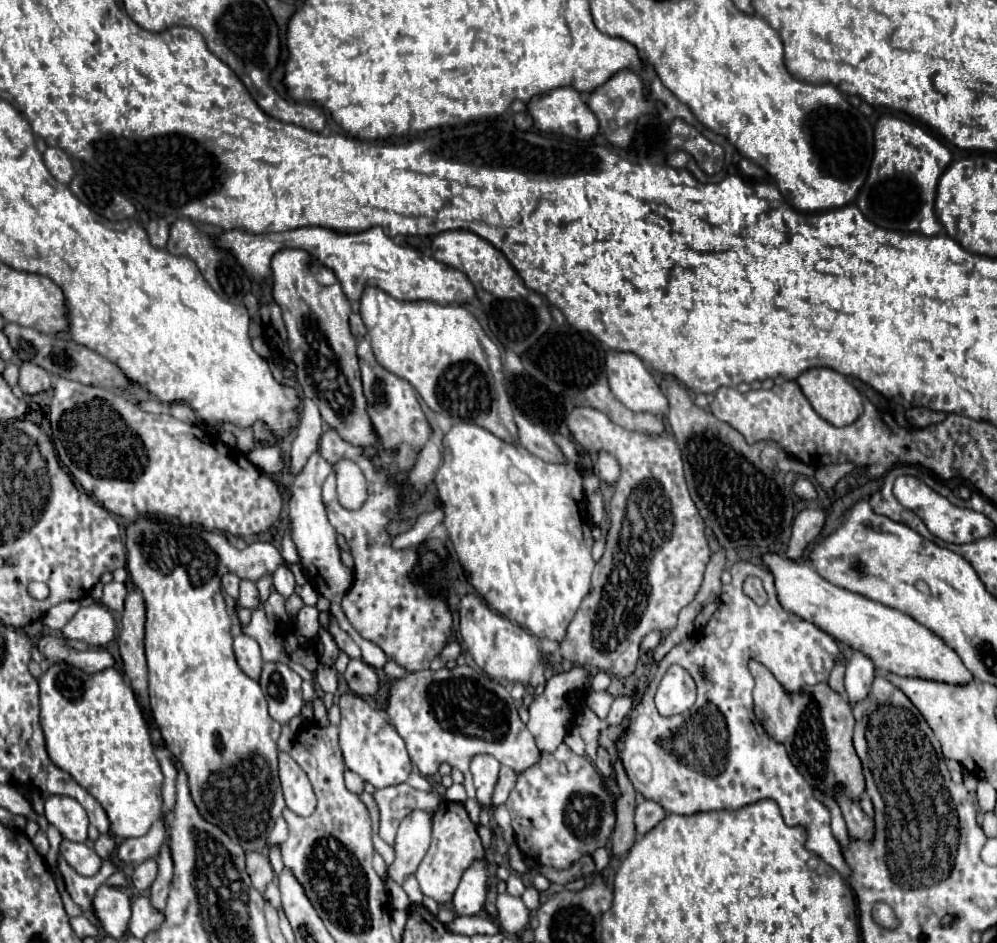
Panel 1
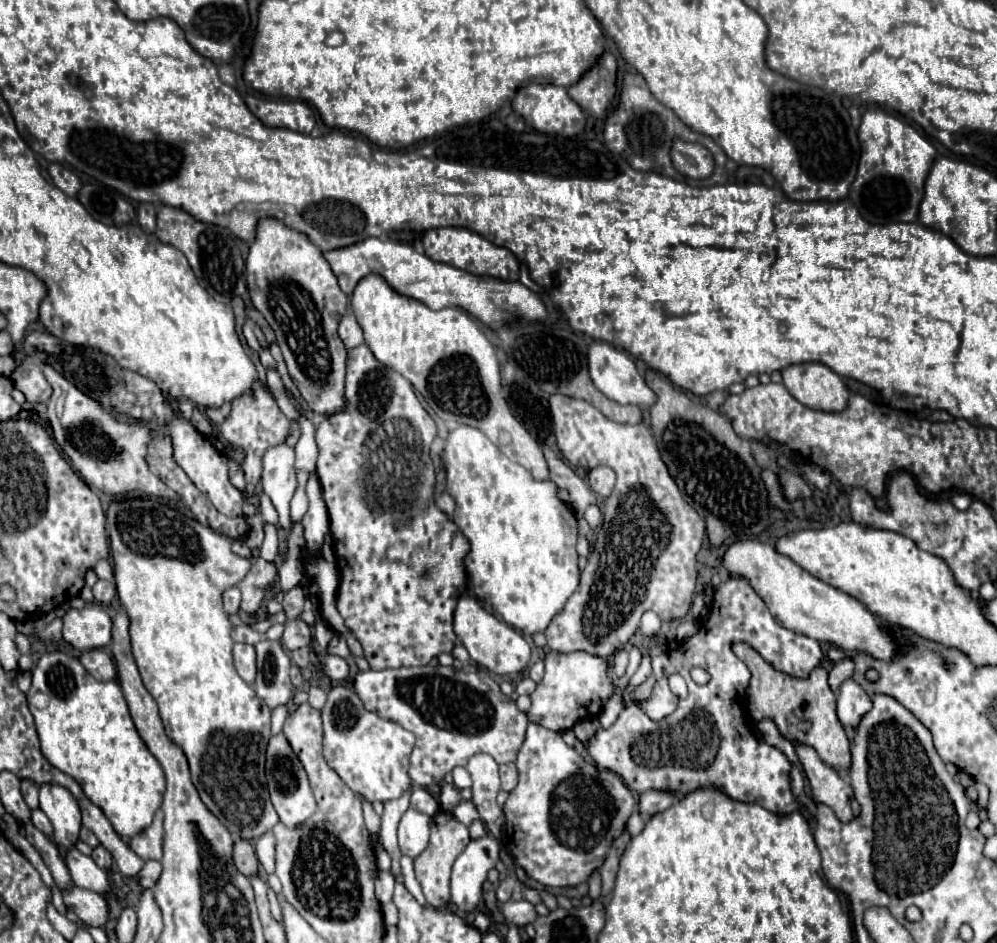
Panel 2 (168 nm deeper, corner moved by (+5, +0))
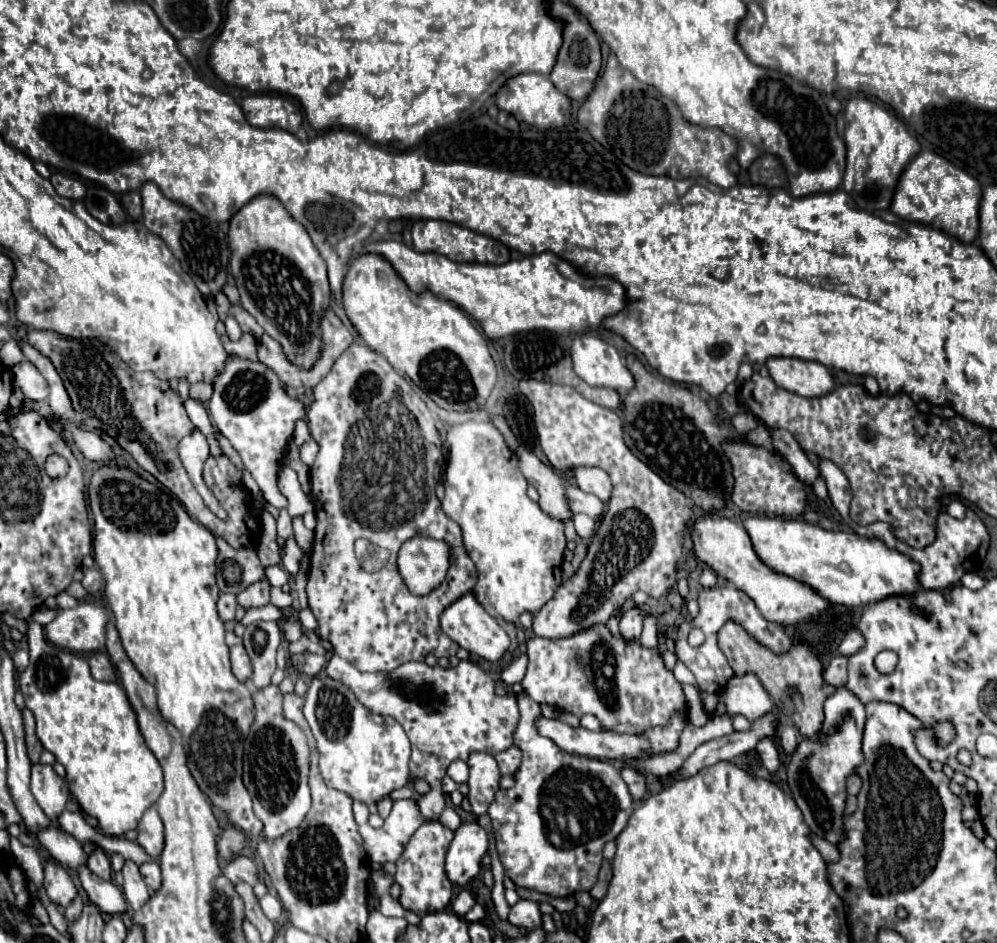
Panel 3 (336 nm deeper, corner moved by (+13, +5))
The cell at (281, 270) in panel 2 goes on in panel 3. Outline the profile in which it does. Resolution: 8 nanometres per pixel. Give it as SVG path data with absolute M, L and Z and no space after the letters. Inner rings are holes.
M259 194L251 202L241 206L239 212L229 220L227 240L229 240L229 248L233 250L229 268L241 296L241 306L263 326L263 330L271 338L281 342L285 354L289 354L289 360L293 364L299 364L303 368L313 366L317 354L321 352L319 322L321 322L321 314L325 314L331 302L331 290L327 282L325 260L321 258L319 250L313 246L305 226L299 224L275 196Z

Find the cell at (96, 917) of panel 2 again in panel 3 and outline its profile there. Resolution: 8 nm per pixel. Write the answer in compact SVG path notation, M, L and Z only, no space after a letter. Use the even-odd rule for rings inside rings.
M47 862L43 866L43 872L45 872L43 888L45 888L49 900L55 904L67 906L77 894L77 888L75 888L69 872L57 862Z

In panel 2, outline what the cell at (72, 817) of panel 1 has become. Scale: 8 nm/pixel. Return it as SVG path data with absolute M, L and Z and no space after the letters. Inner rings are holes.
M45 783L39 787L41 809L53 825L53 841L59 847L73 847L79 839L81 811L75 797L61 785Z

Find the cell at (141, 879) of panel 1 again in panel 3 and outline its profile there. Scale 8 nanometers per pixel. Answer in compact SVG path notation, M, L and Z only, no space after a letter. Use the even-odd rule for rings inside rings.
M157 862L143 864L139 870L141 870L141 876L143 876L145 884L151 888L151 892L159 890L159 886L161 886L161 868L159 868L159 864Z

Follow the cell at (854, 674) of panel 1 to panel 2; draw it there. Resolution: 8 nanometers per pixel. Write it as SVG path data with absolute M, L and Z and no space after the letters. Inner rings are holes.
M853 679L843 681L837 697L837 715L843 727L847 729L847 733L853 733L861 715L865 715L869 709L871 709L871 699L865 693L865 689Z

